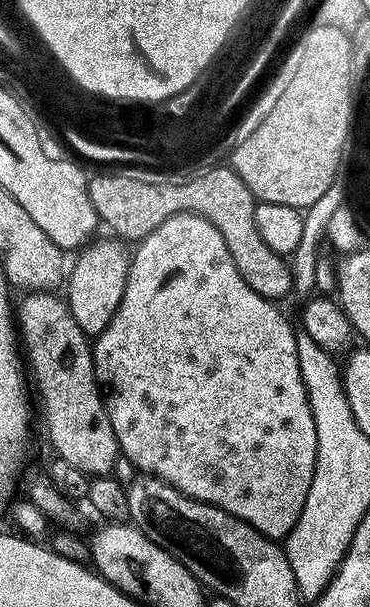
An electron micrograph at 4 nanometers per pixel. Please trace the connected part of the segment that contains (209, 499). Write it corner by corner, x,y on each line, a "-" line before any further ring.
190,211
173,215
159,227
152,229
152,233
148,233
148,237
144,237
135,247
138,248
132,251
124,297
106,328
92,343
94,376
106,394
106,416
116,433
119,452
126,455
130,464
139,472
171,483
180,493
199,499
203,505
219,507
232,513
237,519
243,519
270,539
285,540
300,517
300,509
304,509
304,501
312,485
318,448
314,414
306,396
304,381
300,377
295,328
290,328
289,321
274,308
277,306
271,300
248,289
244,277
240,277
232,261
232,253
228,253
228,245
224,245
224,237
220,237
220,229
216,229
212,221
193,215

